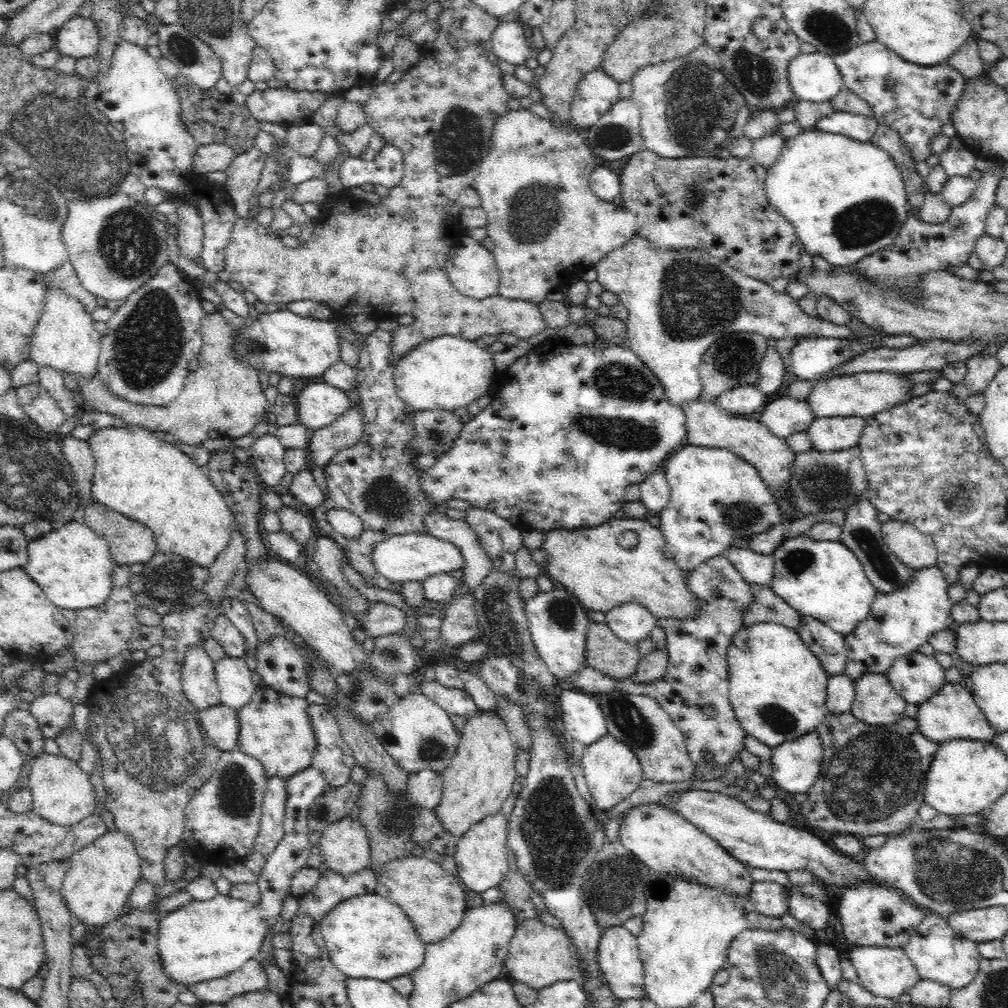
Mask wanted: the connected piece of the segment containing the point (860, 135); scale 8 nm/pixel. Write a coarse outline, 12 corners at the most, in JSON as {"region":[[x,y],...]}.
{"region":[[836,110],[814,131],[843,134],[868,143],[878,123],[873,117]]}

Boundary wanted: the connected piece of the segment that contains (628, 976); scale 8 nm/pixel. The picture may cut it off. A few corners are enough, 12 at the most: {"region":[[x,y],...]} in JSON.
{"region":[[602,930],[597,965],[617,1002],[645,997],[636,937]]}

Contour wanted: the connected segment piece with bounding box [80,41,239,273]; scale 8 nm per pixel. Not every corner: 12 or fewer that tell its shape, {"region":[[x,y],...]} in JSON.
{"region":[[120,42],[88,99],[145,189],[192,203],[200,258],[225,269],[239,216],[196,174],[199,145],[156,59]]}

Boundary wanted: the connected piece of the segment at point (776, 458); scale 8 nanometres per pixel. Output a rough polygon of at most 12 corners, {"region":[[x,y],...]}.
{"region":[[688,401],[686,441],[720,447],[758,472],[784,522],[796,452],[756,417]]}

